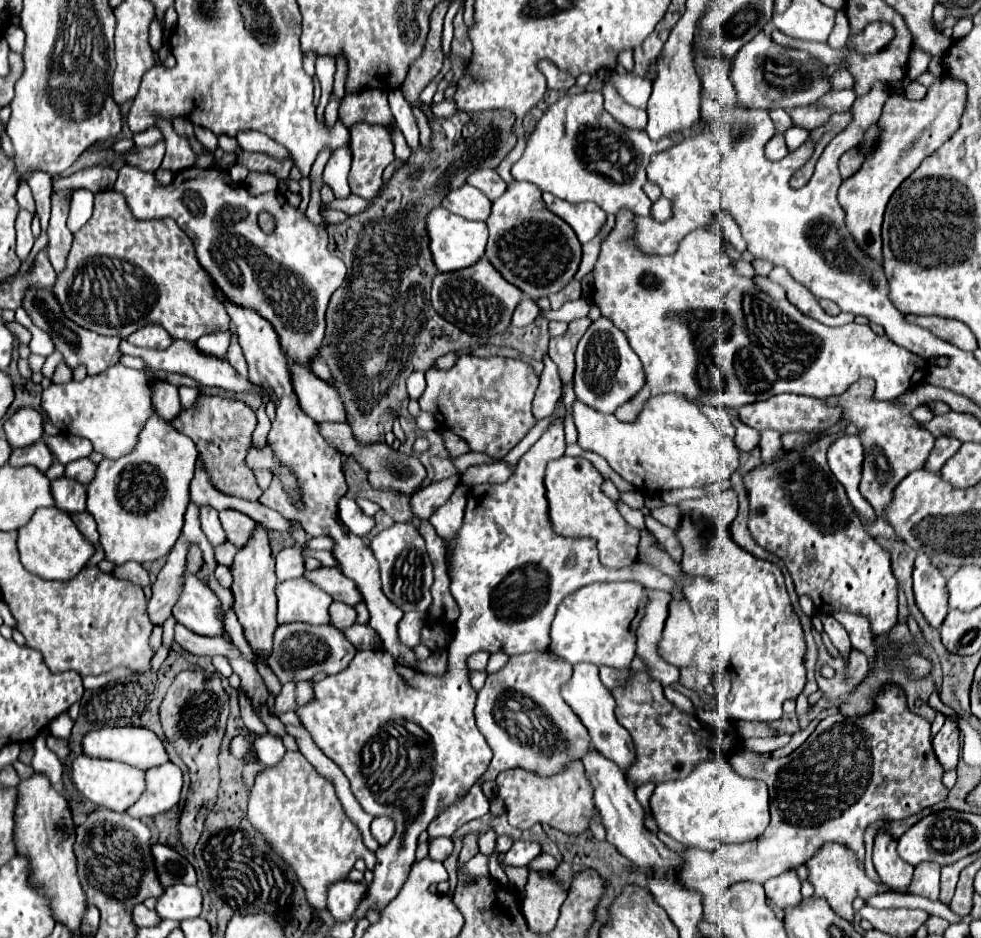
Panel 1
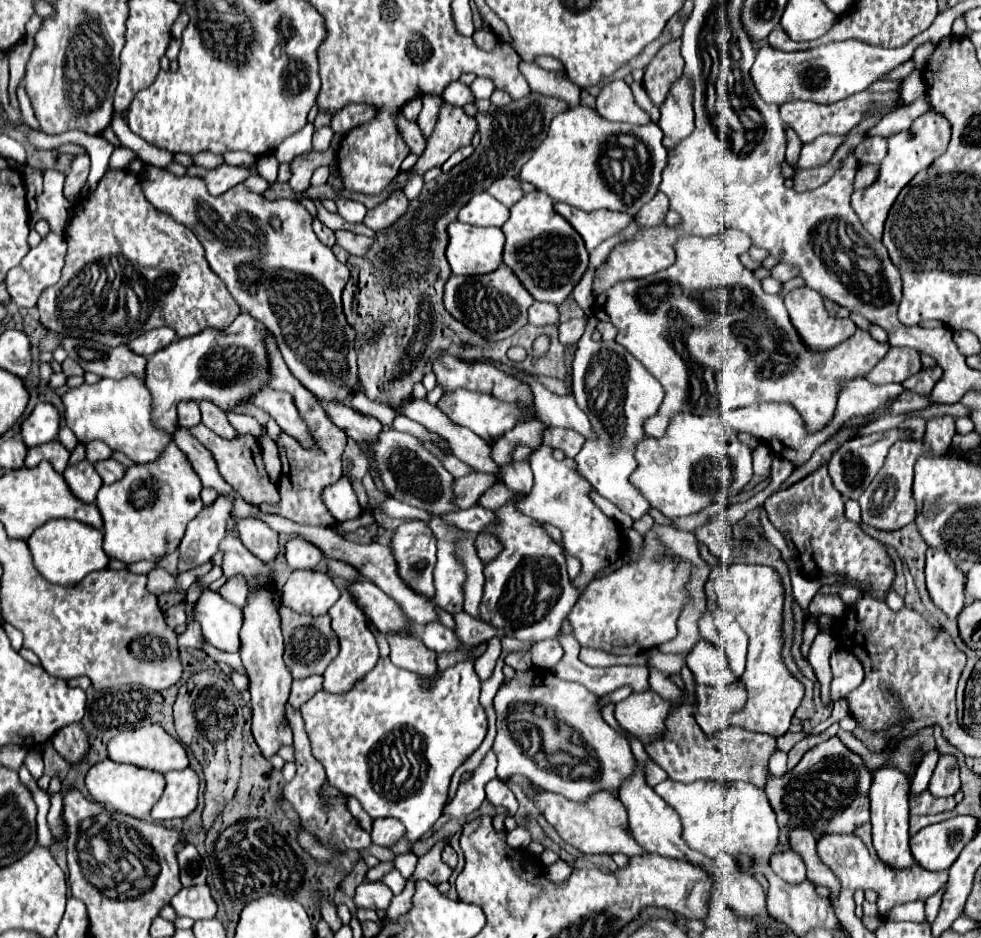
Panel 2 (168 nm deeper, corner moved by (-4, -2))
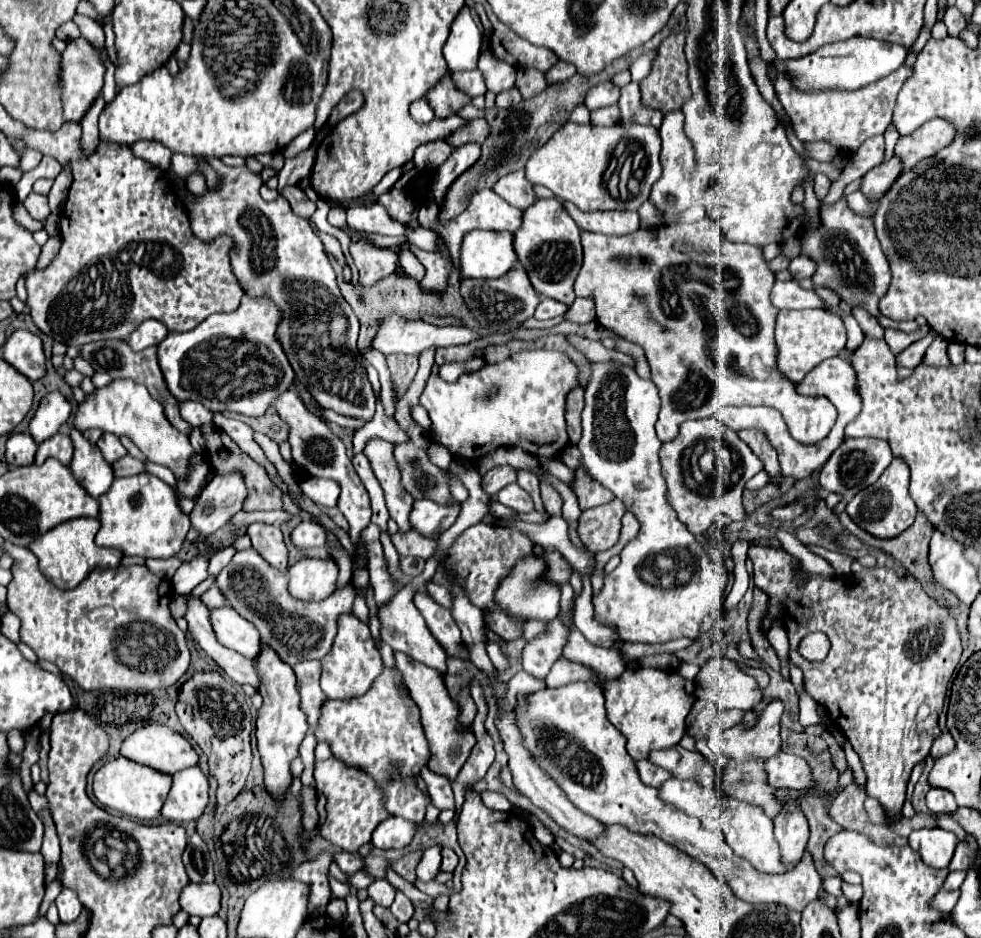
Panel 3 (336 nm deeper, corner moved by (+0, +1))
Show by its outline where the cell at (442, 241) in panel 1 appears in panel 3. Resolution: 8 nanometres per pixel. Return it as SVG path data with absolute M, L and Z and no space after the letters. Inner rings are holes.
M473 229L465 233L459 249L461 275L483 279L501 277L517 263L511 243L513 235L509 231Z

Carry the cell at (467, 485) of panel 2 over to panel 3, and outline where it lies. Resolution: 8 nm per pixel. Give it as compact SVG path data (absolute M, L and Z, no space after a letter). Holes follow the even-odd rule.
M503 465L503 467L493 467L491 471L487 471L481 479L481 487L483 491L489 495L489 497L495 497L499 493L499 489L503 489L505 485L513 483L515 481L515 475L517 471L509 465Z

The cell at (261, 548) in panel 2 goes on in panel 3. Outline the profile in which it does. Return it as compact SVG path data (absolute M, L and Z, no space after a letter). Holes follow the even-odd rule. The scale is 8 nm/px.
M251 523L247 527L247 535L251 537L253 549L275 569L285 571L287 567L287 547L281 535L279 525L267 523Z

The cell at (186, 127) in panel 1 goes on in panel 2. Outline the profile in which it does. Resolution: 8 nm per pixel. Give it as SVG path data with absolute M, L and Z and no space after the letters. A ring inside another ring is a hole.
M201 152L201 154L195 154L193 158L195 158L195 162L197 162L201 168L209 168L209 170L213 170L213 168L217 168L217 166L223 164L223 156L211 154L211 152Z

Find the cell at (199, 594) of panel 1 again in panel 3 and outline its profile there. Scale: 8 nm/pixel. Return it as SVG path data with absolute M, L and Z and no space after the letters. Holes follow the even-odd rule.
M233 607L211 609L211 625L223 647L235 649L249 659L257 657L261 637L253 623L245 621Z

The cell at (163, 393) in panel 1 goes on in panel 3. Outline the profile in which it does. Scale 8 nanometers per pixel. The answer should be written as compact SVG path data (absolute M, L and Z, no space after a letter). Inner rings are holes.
M183 401L183 403L179 403L179 409L181 409L181 417L187 423L191 423L193 427L199 427L205 421L211 421L211 415L213 415L209 409L205 409L197 401Z

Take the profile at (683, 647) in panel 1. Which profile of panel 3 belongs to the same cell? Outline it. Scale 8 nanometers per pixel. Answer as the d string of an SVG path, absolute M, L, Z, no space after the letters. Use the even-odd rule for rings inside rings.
M711 657L695 677L695 695L719 709L753 709L761 699L757 681L745 675L737 663Z

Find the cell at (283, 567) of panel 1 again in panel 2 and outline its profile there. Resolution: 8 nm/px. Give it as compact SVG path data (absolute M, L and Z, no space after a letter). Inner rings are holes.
M295 536L287 542L285 556L287 564L293 570L305 570L305 568L315 568L321 562L323 552L315 544L309 544L309 540L305 540L303 536Z

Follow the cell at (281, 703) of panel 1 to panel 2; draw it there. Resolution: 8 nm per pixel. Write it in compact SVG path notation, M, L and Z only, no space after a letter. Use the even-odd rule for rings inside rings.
M313 674L313 676L307 676L307 678L295 680L293 688L291 688L289 704L303 704L305 700L313 698L323 688L321 684L323 684L323 676L321 674Z

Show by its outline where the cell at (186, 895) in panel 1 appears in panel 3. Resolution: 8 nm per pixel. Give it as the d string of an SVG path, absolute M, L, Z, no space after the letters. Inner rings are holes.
M189 883L181 891L181 909L189 915L195 913L215 913L219 911L221 891L215 883Z

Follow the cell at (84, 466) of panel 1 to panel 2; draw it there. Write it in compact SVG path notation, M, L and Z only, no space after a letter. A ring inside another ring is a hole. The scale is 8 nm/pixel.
M113 458L103 460L103 462L97 462L95 468L97 468L97 472L101 474L103 484L113 484L113 482L121 480L121 478L125 476L125 472L127 472L127 466L123 466L121 462L117 462L117 460L113 460Z

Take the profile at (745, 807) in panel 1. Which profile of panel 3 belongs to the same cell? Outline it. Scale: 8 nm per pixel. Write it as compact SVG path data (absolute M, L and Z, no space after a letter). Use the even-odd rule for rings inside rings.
M667 779L659 787L659 799L675 809L681 809L687 815L693 815L701 821L701 825L709 831L721 831L725 835L727 845L733 849L735 855L745 857L757 871L765 873L785 873L779 861L777 841L773 837L773 821L763 813L761 807L749 805L747 801L739 801L733 797L723 797L717 791L703 789L695 781L681 781L681 779Z

